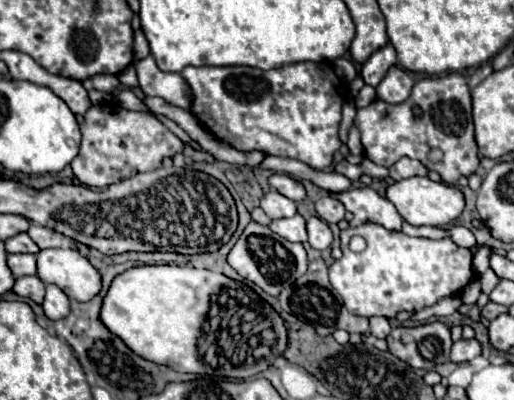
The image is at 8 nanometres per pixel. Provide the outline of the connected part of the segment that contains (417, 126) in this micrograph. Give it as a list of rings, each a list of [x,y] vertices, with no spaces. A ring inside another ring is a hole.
[[[460,73],[418,81],[412,89],[412,95],[398,105],[388,105],[376,99],[368,107],[358,109],[354,123],[362,135],[362,145],[366,151],[364,155],[376,165],[392,167],[400,157],[412,157],[422,161],[428,171],[440,173],[442,181],[448,185],[456,185],[460,177],[470,177],[478,169],[480,157],[474,141],[472,99],[468,83]],[[412,105],[422,107],[422,119],[414,119]],[[432,147],[442,149],[444,159],[440,163],[428,161],[428,151]]]

